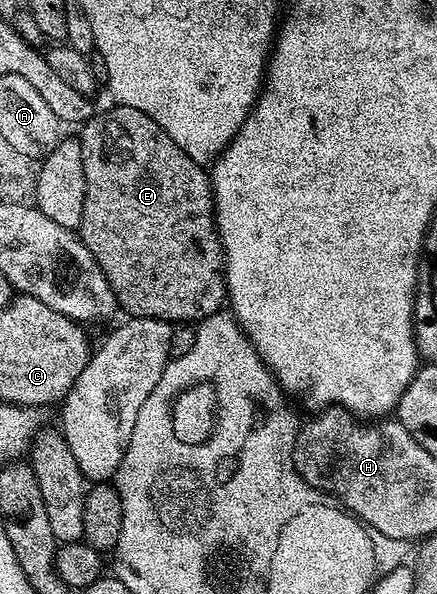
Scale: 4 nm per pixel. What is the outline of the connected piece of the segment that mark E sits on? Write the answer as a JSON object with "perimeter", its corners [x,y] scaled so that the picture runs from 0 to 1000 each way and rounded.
{"perimeter":[[[284,175],[261,180],[229,195],[211,194],[176,229],[195,279],[195,347],[178,399],[240,461],[265,513],[284,519],[293,534],[465,539],[513,517],[519,497],[510,411],[492,389],[492,338],[476,291],[348,195]]]}

